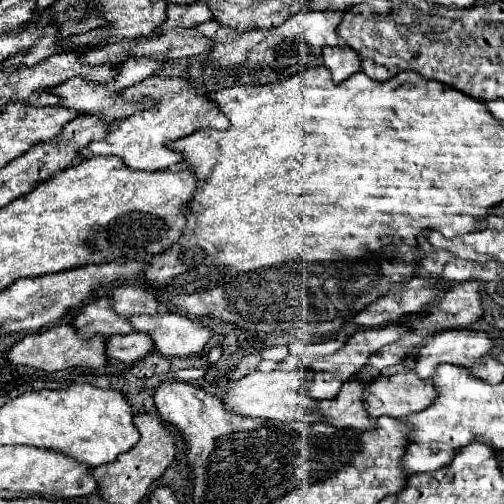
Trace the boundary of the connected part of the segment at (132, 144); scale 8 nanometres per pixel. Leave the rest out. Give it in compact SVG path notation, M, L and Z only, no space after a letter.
M153 75L129 89L123 89L121 96L131 103L141 103L145 97L157 103L151 109L137 111L127 119L119 119L111 123L103 141L93 141L87 147L79 149L81 159L91 159L97 155L113 155L119 157L133 171L153 172L158 169L175 169L175 167L187 169L181 155L171 151L167 145L195 133L197 129L205 129L205 127L227 129L227 117L219 111L219 107L213 105L213 101L209 101L205 93L199 93L189 81L183 79Z

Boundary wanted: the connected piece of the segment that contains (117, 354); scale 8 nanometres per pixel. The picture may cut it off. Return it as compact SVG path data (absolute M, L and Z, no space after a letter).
M143 333L129 335L113 335L105 339L105 355L107 359L135 363L151 351L151 337L143 337Z

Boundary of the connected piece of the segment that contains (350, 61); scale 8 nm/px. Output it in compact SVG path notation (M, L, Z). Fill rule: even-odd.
M339 43L335 47L323 49L323 67L331 71L335 83L341 83L349 79L353 73L361 71L361 61L359 55L349 45Z

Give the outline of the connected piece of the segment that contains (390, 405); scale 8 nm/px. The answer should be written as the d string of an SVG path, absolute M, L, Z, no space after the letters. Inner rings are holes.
M413 371L379 375L369 381L363 395L363 407L375 419L381 415L403 417L417 413L423 411L429 401L435 401L433 385L413 377Z

